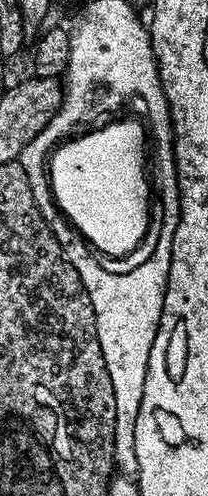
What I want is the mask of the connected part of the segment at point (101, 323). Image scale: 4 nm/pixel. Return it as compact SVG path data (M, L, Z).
M72 102L62 103L61 109L57 111L61 120L51 118L47 126L29 144L21 149L21 159L19 163L27 174L31 182L31 190L35 194L35 202L43 214L43 218L51 226L55 238L61 243L61 249L65 251L66 258L75 266L79 278L83 282L85 289L89 291L91 306L95 310L95 326L99 334L99 346L103 350L103 358L107 366L107 374L111 374L111 390L115 390L115 438L113 439L113 463L114 465L127 466L134 465L134 438L135 438L135 418L139 414L139 402L145 393L145 379L147 378L147 366L149 365L149 355L151 346L155 342L157 324L161 320L163 310L163 298L165 297L165 287L169 281L169 267L171 266L171 246L173 245L173 235L177 229L177 223L181 217L181 195L177 189L177 167L173 161L173 130L174 127L169 123L169 106L164 102L149 103L149 112L153 112L153 132L157 132L157 152L161 152L161 196L165 196L165 232L161 232L161 244L157 244L157 252L153 252L153 260L145 264L145 268L137 268L137 272L129 272L129 276L105 276L101 268L93 268L93 264L81 264L81 240L61 224L61 216L53 212L53 204L49 204L49 188L45 188L45 172L41 172L41 160L45 160L45 148L81 116L81 108L76 108Z

